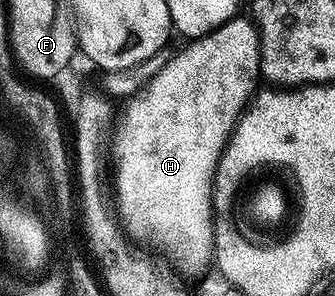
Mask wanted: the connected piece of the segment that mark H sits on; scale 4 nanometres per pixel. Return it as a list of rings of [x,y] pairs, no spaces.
[[[236,16],[229,19],[223,26],[215,31],[202,35],[200,38],[188,41],[184,50],[176,49],[172,59],[165,64],[165,68],[157,72],[147,86],[136,91],[134,95],[126,99],[127,107],[123,110],[123,115],[119,118],[119,123],[115,126],[115,139],[110,139],[109,150],[111,146],[111,158],[115,161],[115,202],[119,205],[118,221],[121,226],[128,229],[131,233],[130,241],[139,244],[144,241],[148,244],[157,244],[159,258],[165,260],[179,274],[184,274],[187,278],[195,278],[198,274],[203,274],[207,269],[212,269],[213,259],[215,257],[215,246],[217,237],[215,237],[215,226],[211,223],[211,198],[213,202],[213,191],[215,189],[215,169],[219,166],[219,161],[223,155],[224,148],[231,141],[231,134],[235,126],[243,117],[248,109],[249,103],[254,99],[257,93],[257,85],[261,75],[259,72],[259,32],[255,28],[255,23],[250,17],[242,18]]]

